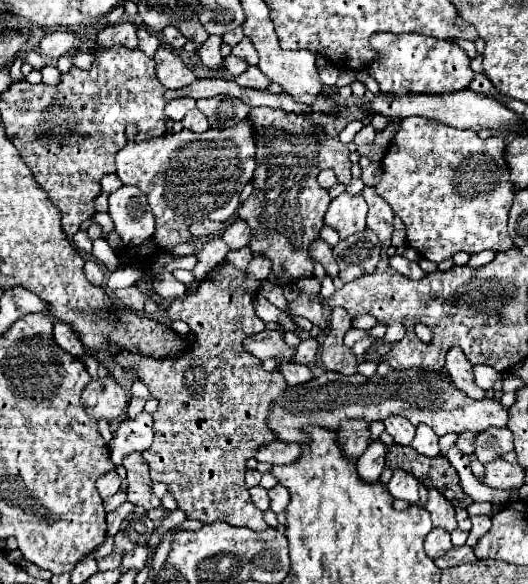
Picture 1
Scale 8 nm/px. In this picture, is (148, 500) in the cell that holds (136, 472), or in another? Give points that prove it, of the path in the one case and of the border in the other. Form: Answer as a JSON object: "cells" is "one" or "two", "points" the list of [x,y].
{"cells":"one","points":[[139,487]]}

